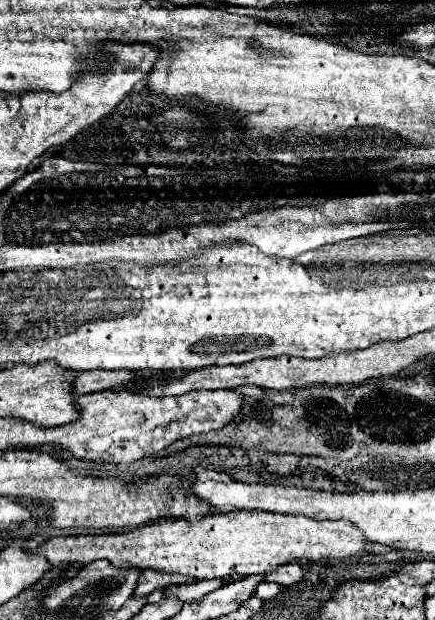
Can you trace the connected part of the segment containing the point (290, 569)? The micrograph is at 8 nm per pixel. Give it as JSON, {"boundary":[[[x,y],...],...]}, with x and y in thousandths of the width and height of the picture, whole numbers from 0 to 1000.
{"boundary":[[[674,905],[674,908],[660,908],[655,915],[646,911],[646,918],[609,927],[609,934],[641,940],[641,944],[678,944],[697,934],[697,927],[701,927],[701,908]]]}

